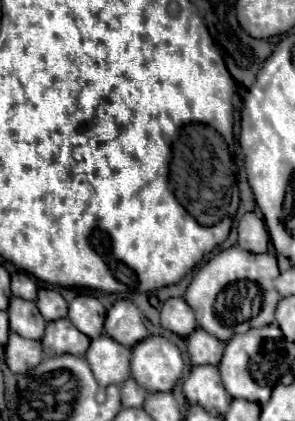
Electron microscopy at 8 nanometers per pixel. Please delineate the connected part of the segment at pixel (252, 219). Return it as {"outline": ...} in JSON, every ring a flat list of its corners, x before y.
{"outline":[[246,213,238,223,238,245,250,253,268,251,268,231,256,213]]}

